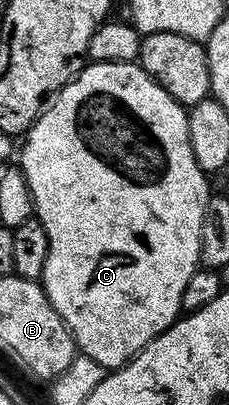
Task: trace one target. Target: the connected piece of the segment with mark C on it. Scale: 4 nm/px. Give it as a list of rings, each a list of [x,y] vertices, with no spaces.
[[[89,62],[76,75],[72,76],[64,87],[55,92],[52,104],[41,110],[36,121],[23,136],[24,148],[19,148],[18,166],[24,172],[30,185],[32,199],[36,203],[35,218],[42,221],[46,229],[46,237],[50,237],[50,257],[46,257],[46,269],[42,286],[48,300],[62,317],[68,331],[76,341],[76,346],[83,354],[94,357],[98,365],[106,369],[123,367],[129,359],[136,358],[142,348],[154,337],[167,331],[181,314],[182,293],[184,286],[196,275],[201,266],[200,234],[202,233],[202,213],[210,198],[208,191],[209,176],[194,161],[194,153],[190,149],[190,133],[188,132],[188,112],[180,106],[162,85],[158,85],[146,74],[143,67],[135,62],[106,63]]]

